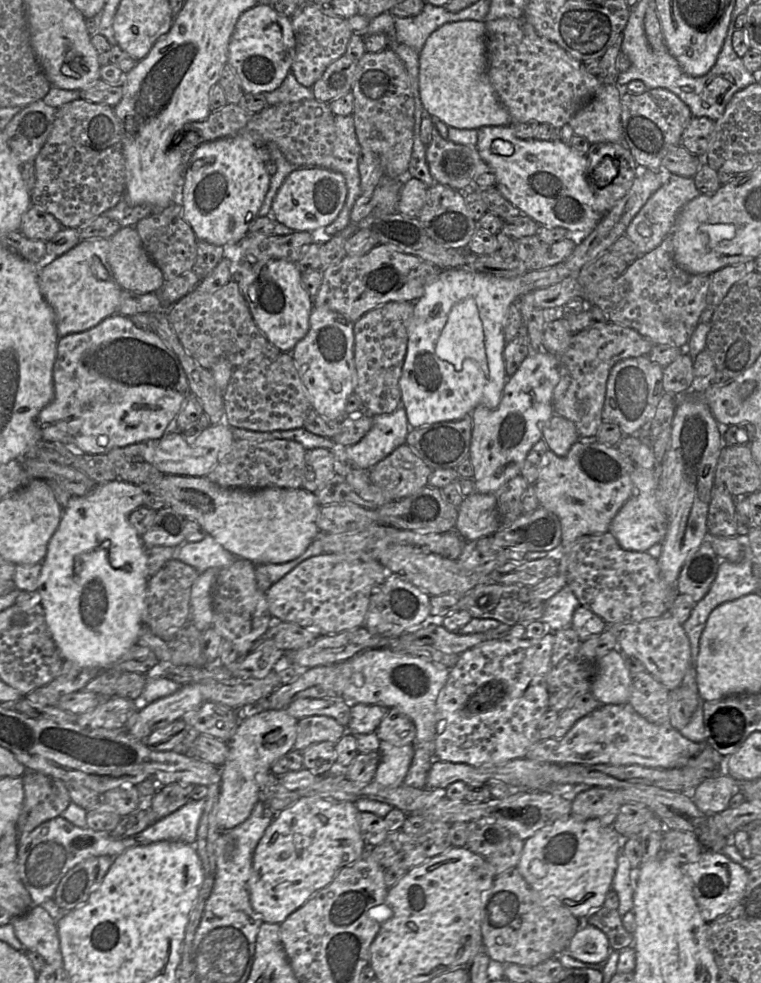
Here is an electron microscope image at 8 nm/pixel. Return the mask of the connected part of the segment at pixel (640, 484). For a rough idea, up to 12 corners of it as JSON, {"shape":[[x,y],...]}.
{"shape":[[635,466],[632,495],[610,523],[625,550],[662,543],[667,517],[654,469]]}

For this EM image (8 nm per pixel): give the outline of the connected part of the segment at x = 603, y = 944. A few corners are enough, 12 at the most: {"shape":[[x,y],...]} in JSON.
{"shape":[[588,923],[578,928],[566,949],[572,958],[606,962],[607,936]]}

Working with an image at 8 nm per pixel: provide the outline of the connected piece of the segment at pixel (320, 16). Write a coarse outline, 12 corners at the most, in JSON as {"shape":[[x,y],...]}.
{"shape":[[298,5],[291,72],[311,88],[345,54],[347,19]]}

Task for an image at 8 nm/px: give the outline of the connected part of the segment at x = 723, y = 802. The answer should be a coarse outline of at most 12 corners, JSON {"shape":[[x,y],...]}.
{"shape":[[729,775],[704,780],[690,794],[705,815],[729,808],[740,783]]}

